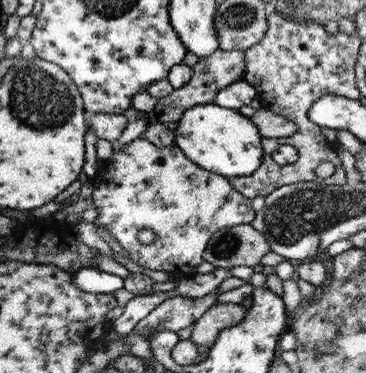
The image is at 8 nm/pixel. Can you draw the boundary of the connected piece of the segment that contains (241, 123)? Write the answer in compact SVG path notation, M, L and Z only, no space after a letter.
M212 102L193 105L182 112L173 131L175 146L200 169L222 177L250 175L263 156L256 126L238 111L226 109Z

